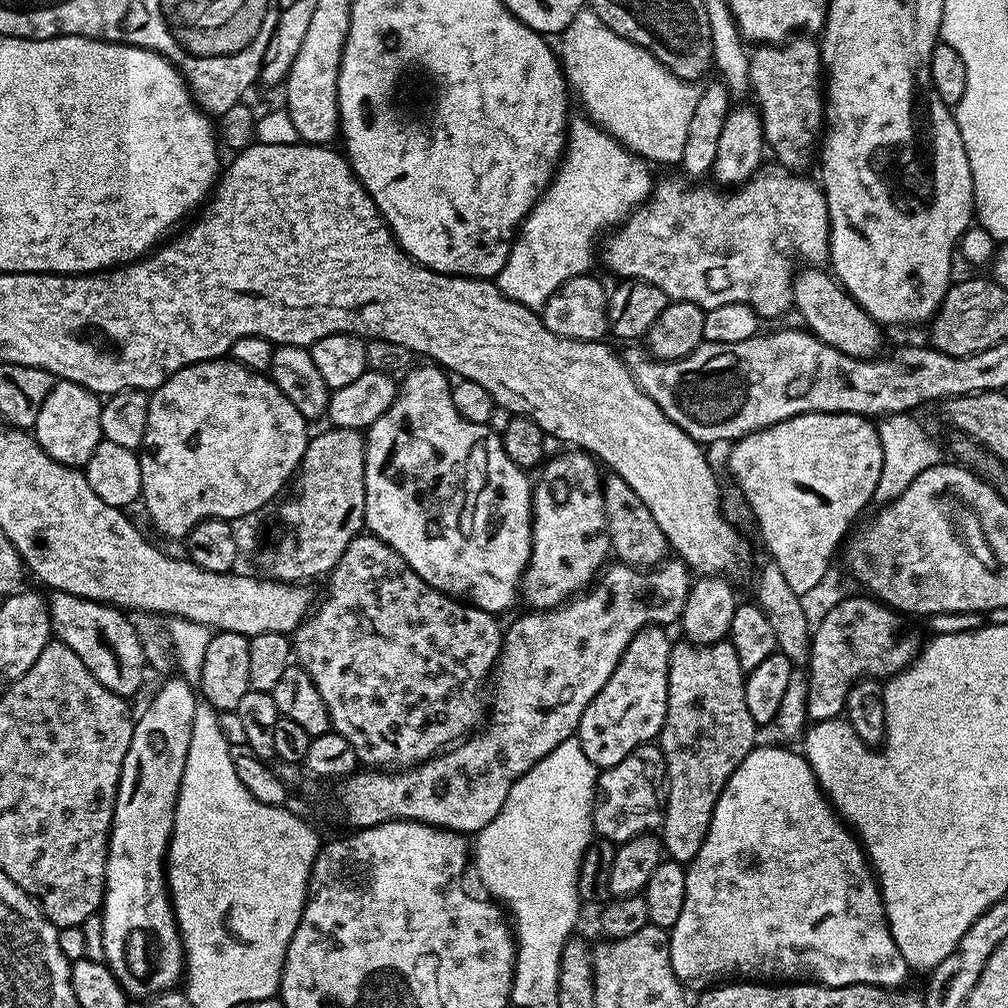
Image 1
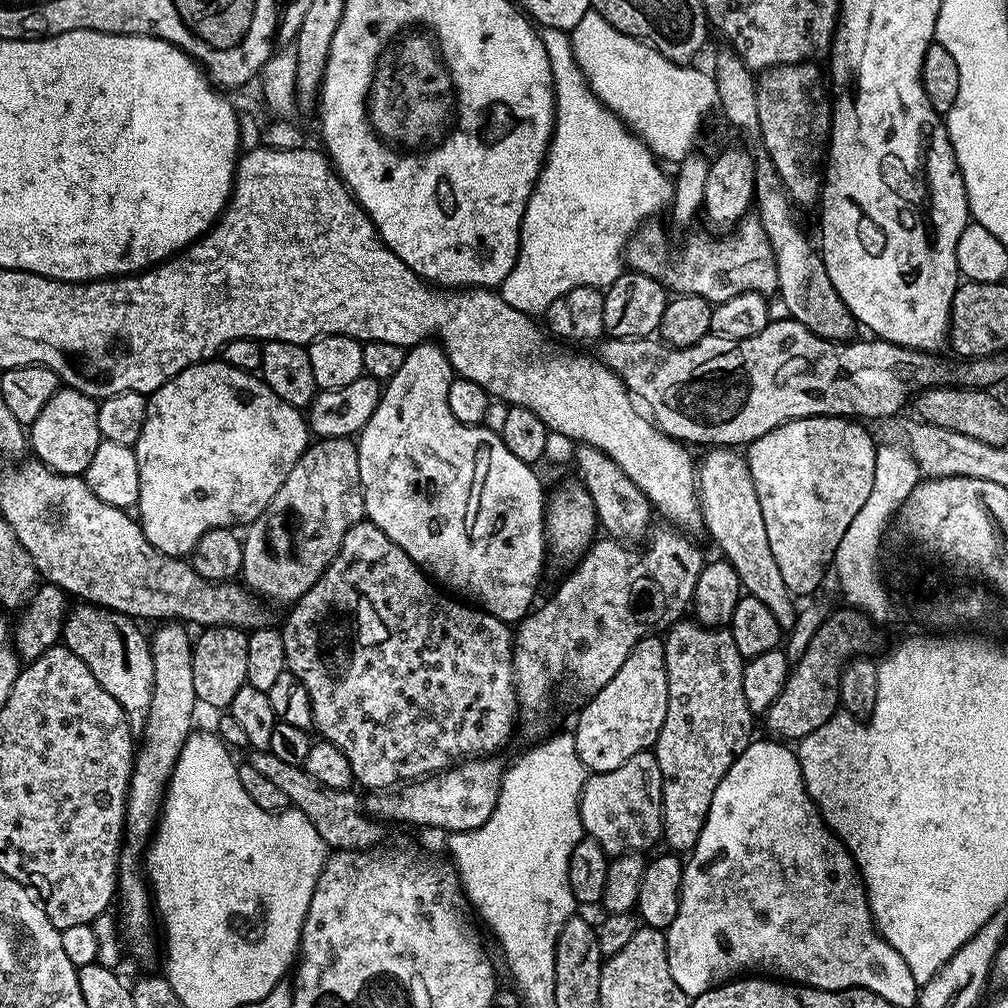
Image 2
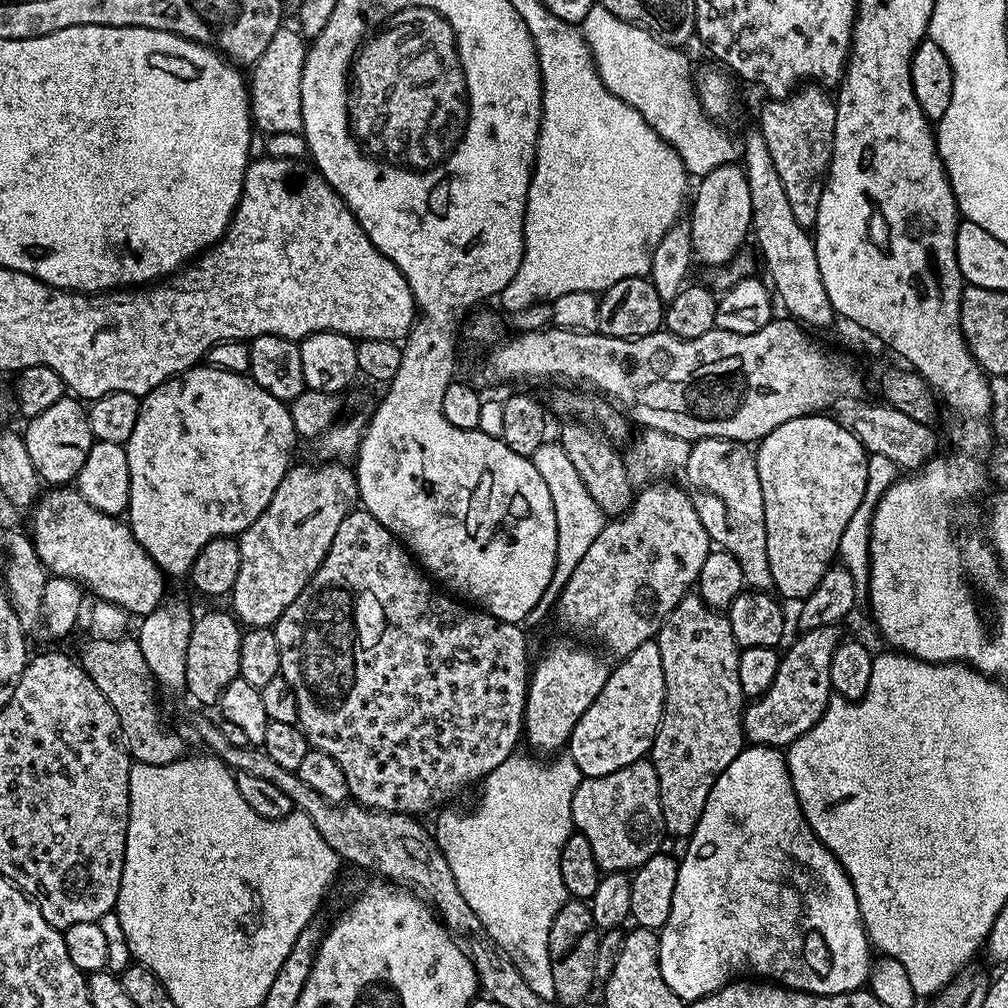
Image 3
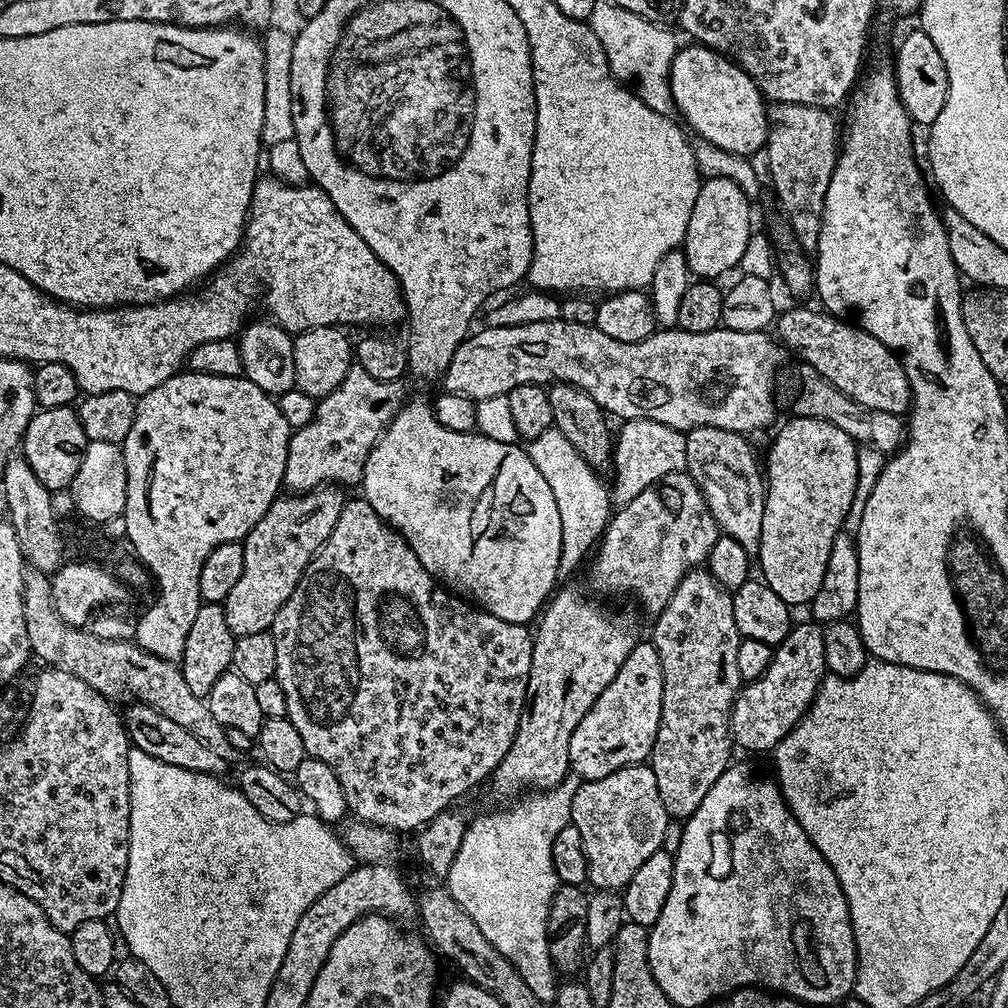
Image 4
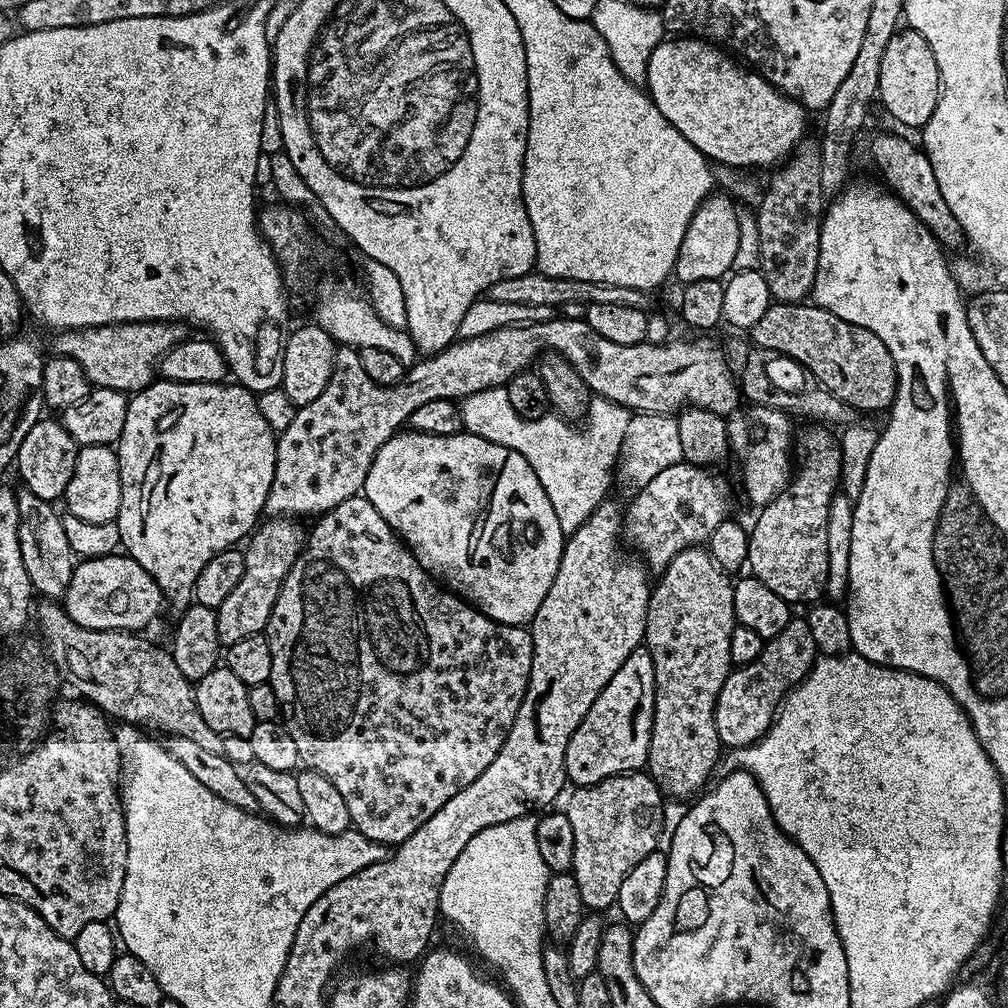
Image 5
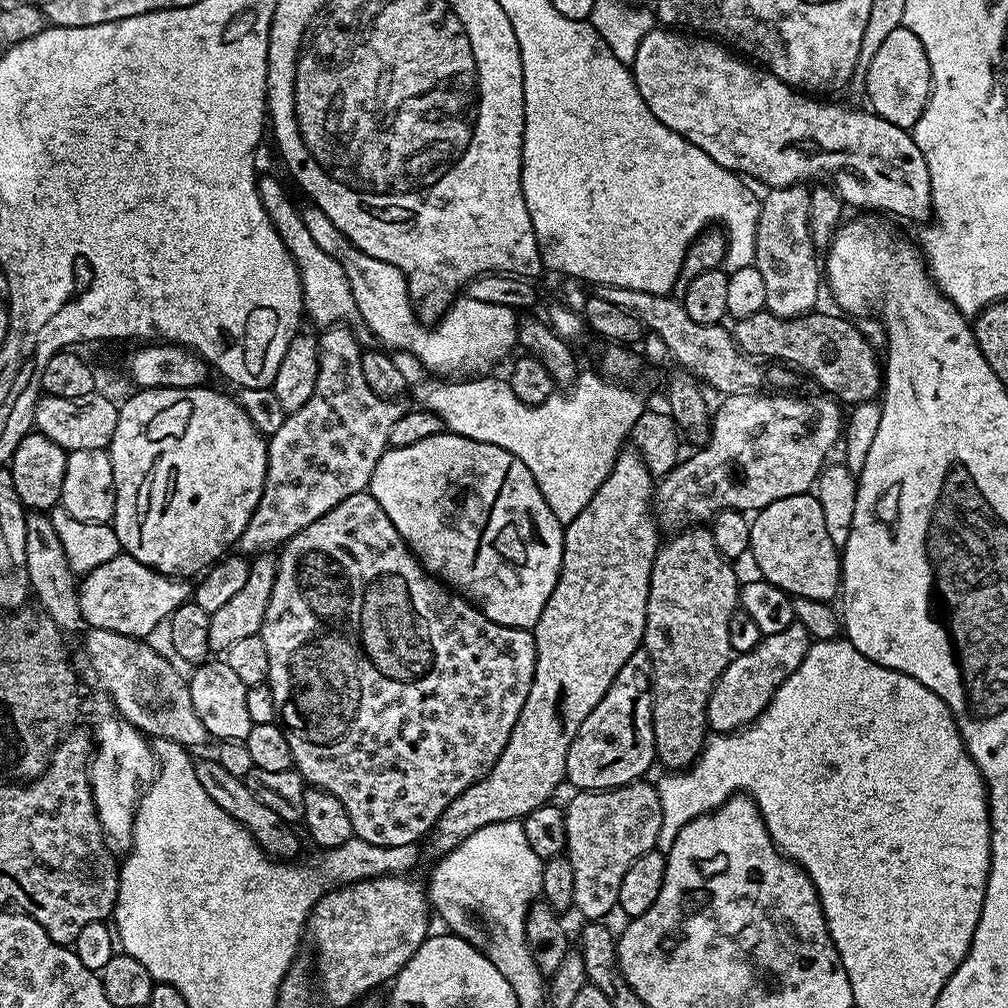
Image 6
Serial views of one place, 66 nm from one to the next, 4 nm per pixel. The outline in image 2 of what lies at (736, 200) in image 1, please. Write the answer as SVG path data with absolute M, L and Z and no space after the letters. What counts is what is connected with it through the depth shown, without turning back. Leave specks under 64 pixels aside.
M749 214L721 240L700 232L684 244L677 260L672 260L668 236L657 222L645 222L628 240L626 264L631 271L641 272L660 281L665 288L681 296L706 298L714 306L747 292L775 293L778 289L778 270L774 250L766 230L755 215Z

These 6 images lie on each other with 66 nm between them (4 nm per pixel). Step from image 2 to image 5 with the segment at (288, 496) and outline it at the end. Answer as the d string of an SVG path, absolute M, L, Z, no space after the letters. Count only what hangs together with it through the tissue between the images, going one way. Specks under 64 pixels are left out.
M268 518L251 533L247 541L248 548L243 549L246 570L242 570L242 582L234 586L226 602L222 602L222 606L216 609L221 645L242 642L242 638L259 636L267 629L274 602L282 590L282 582L304 551L306 532L296 524L299 523L292 518Z

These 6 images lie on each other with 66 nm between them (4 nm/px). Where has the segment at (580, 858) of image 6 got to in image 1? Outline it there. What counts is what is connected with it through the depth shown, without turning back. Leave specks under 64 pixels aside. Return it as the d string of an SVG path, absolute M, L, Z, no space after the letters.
M659 743L638 746L596 777L596 804L592 808L595 835L619 846L635 836L655 833L664 822L665 795L666 762Z

